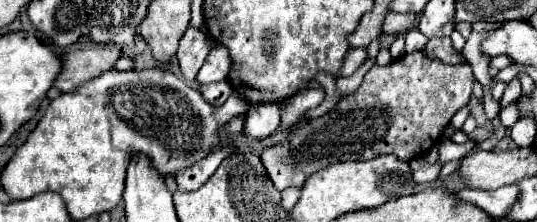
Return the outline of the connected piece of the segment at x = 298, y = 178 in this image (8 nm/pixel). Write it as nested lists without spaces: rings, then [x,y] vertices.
[[[408,53],[402,59],[396,59],[394,63],[384,67],[374,65],[364,75],[364,81],[356,93],[344,97],[324,117],[310,119],[308,123],[302,123],[296,129],[292,129],[284,143],[268,147],[262,153],[262,163],[270,179],[276,183],[276,189],[284,191],[286,187],[304,185],[312,173],[342,161],[362,161],[386,153],[392,153],[402,161],[410,161],[412,157],[420,157],[428,153],[428,149],[438,143],[444,127],[450,125],[452,115],[470,101],[472,83],[474,83],[474,75],[470,65],[446,65],[438,59],[426,57],[424,53]]]

